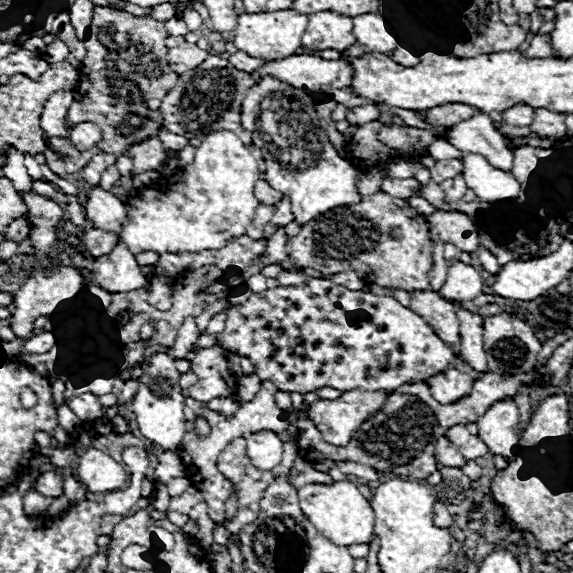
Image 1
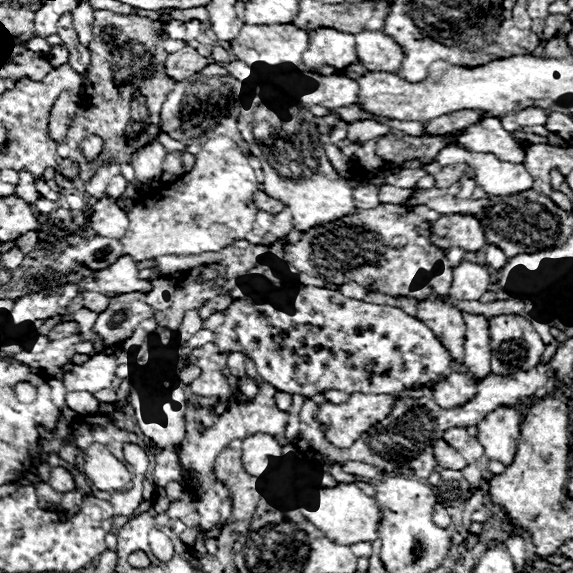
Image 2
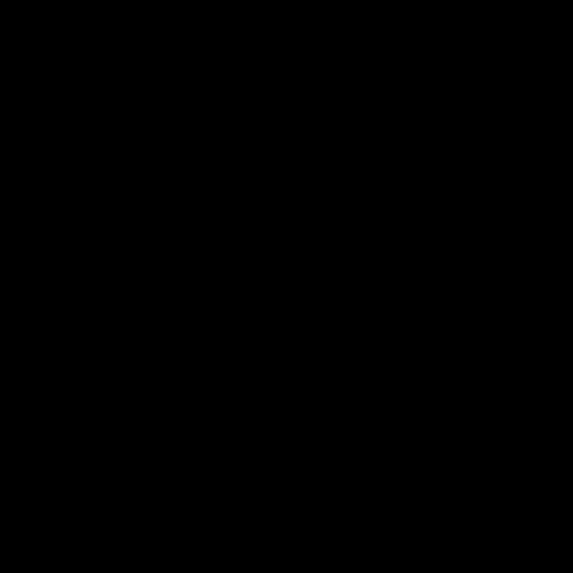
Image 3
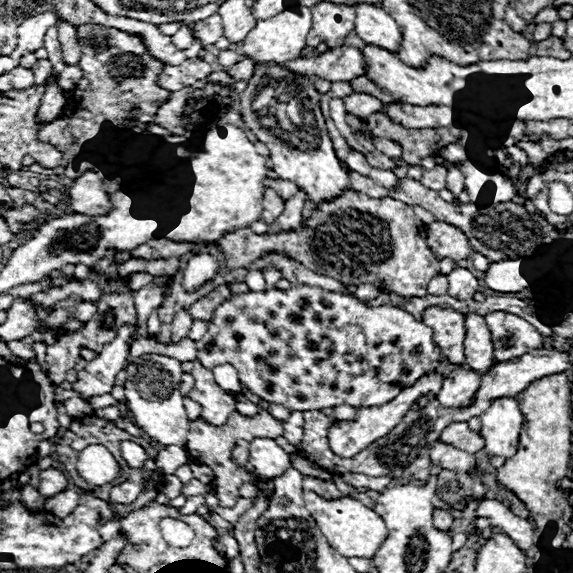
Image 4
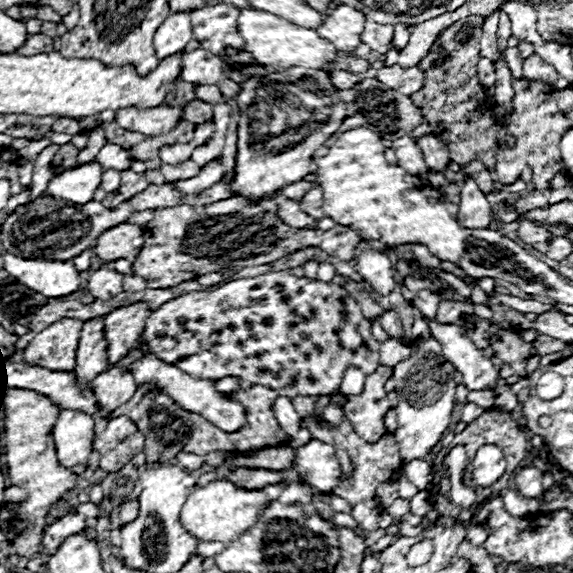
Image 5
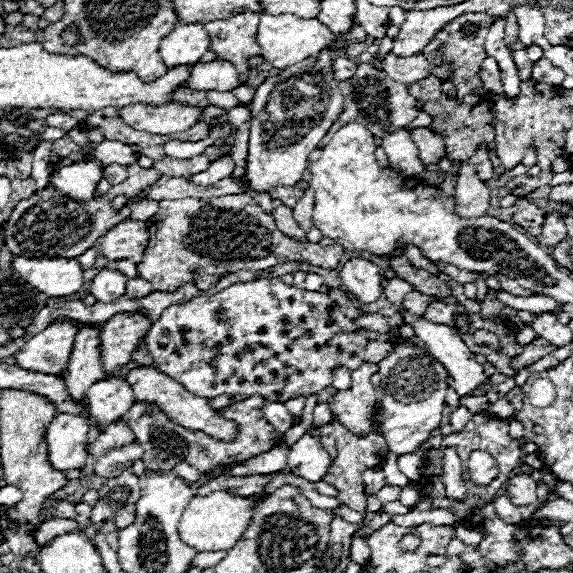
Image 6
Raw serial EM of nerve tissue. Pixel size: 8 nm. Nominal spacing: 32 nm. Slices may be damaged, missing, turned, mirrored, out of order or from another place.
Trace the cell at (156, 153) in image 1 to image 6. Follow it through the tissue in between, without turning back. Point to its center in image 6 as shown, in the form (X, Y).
(431, 147)

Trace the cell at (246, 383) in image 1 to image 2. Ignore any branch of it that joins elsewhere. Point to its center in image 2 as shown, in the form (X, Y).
(247, 388)

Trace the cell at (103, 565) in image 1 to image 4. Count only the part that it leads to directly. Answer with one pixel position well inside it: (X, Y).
(108, 554)

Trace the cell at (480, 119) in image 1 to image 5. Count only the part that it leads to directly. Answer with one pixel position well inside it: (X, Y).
(96, 140)

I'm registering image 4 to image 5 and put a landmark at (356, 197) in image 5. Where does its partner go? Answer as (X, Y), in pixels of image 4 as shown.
(228, 198)

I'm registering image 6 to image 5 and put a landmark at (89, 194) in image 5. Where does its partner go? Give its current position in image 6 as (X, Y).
(93, 189)

